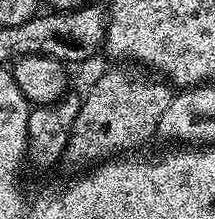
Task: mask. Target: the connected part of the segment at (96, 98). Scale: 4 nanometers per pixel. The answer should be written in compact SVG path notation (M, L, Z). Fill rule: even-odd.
M112 66L96 80L92 92L83 93L78 118L62 157L66 165L83 169L87 160L103 162L131 153L139 144L156 136L156 127L170 106L174 92L163 79L136 66ZM148 75L148 76L147 76ZM156 79L156 80L155 80ZM168 88L169 89L168 89Z

